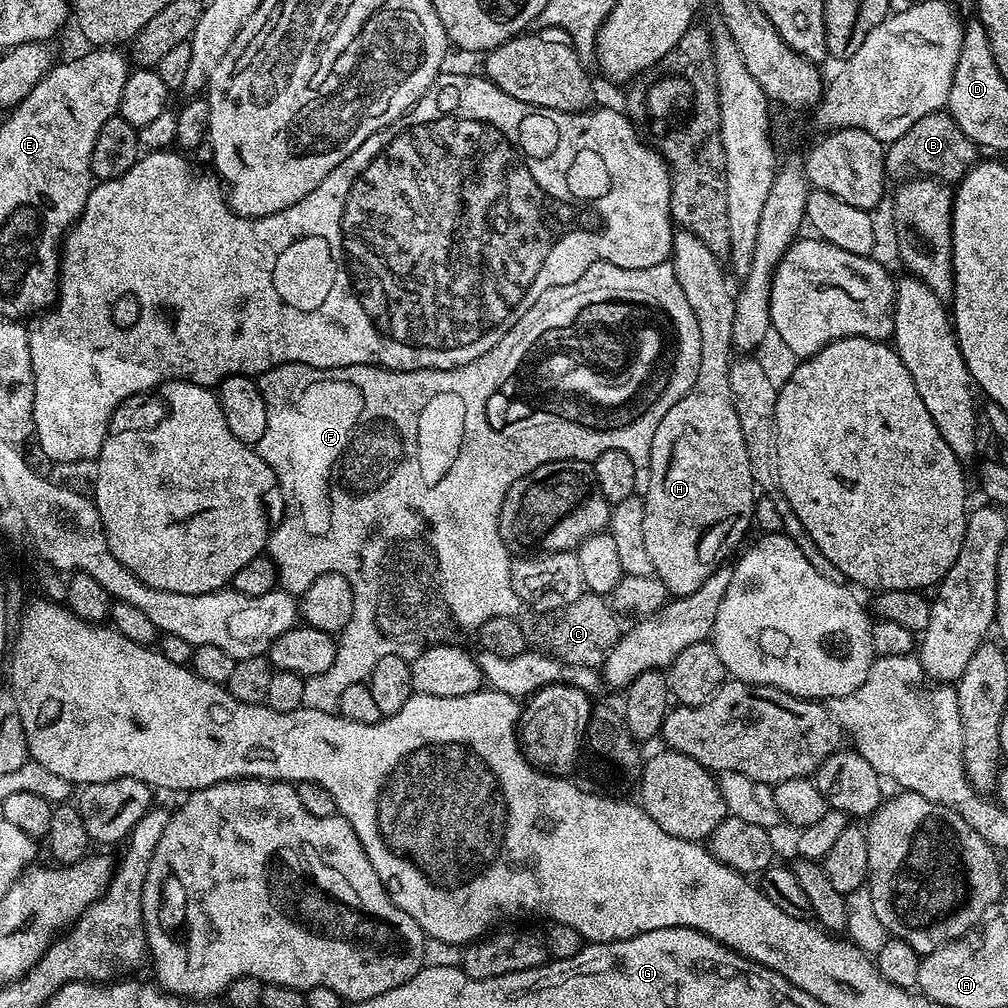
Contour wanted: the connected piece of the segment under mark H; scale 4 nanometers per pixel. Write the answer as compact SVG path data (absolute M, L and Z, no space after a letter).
M687 230L673 235L670 263L690 308L694 310L694 318L698 318L698 330L702 333L702 362L694 386L690 386L687 394L666 410L654 430L646 469L648 493L642 496L642 534L646 537L646 550L650 553L655 575L660 577L673 597L679 598L697 592L714 570L729 563L732 551L743 542L748 527L753 527L758 485L752 475L750 454L746 450L746 438L742 438L742 422L738 422L736 400L732 397L728 377L734 359L731 334L736 302L734 288L728 285L729 273L726 268L724 273L721 257L714 255L702 238Z

